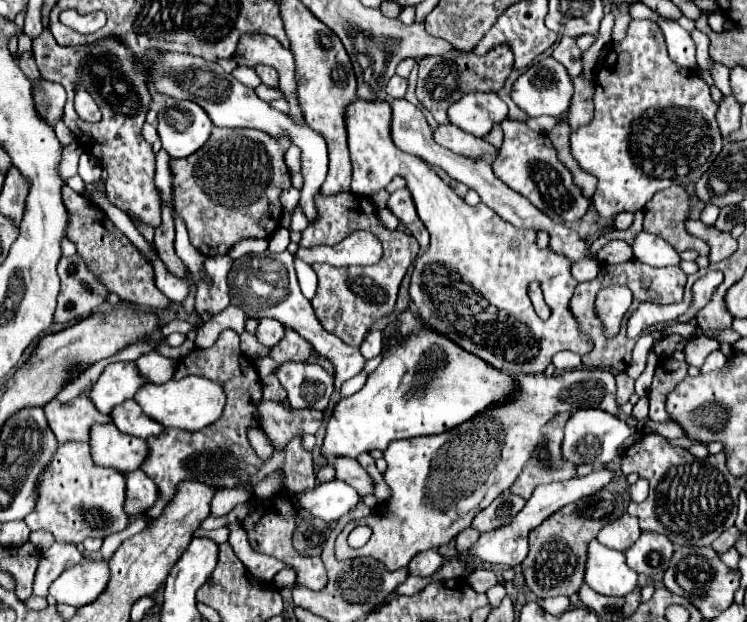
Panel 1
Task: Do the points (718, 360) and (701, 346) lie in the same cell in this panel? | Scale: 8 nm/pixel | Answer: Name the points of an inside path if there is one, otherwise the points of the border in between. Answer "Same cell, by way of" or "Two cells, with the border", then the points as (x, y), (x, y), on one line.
Two cells, with the border (698, 368), (700, 368), (701, 365), (705, 363), (705, 359), (707, 359), (707, 357), (711, 353), (713, 353), (713, 351), (720, 350)

